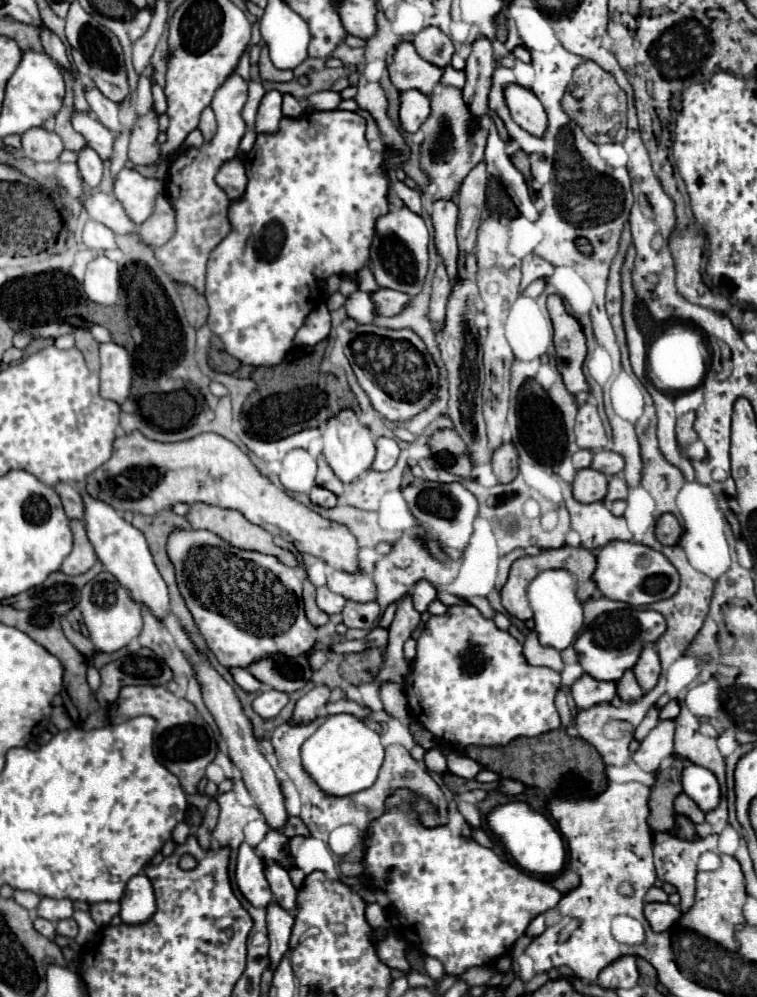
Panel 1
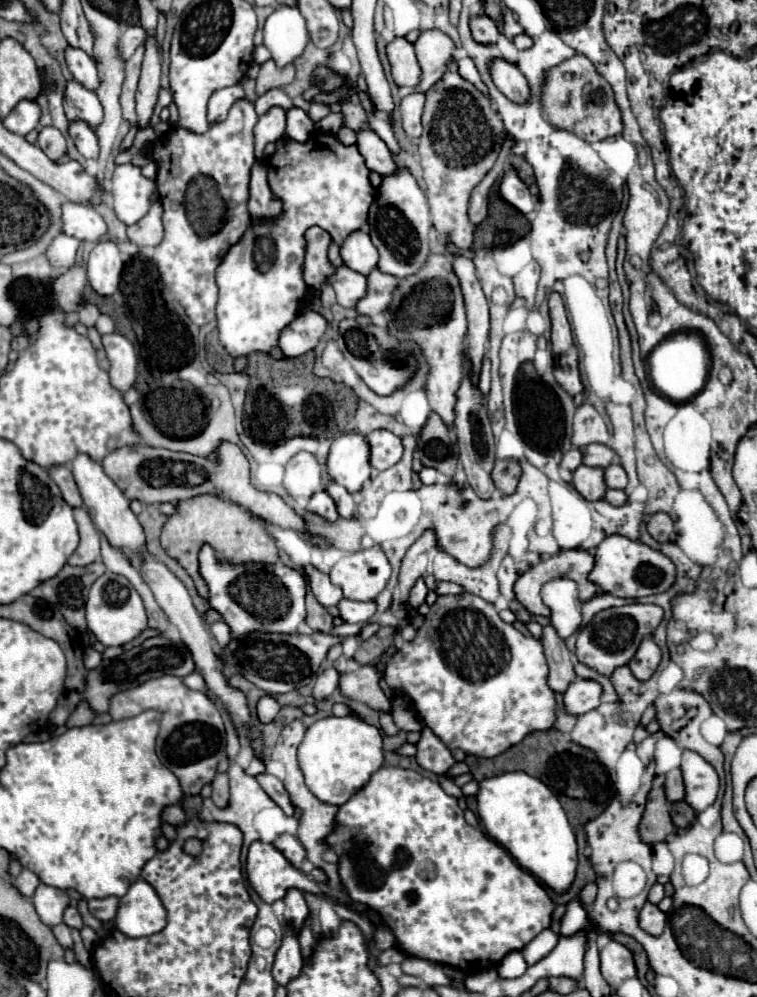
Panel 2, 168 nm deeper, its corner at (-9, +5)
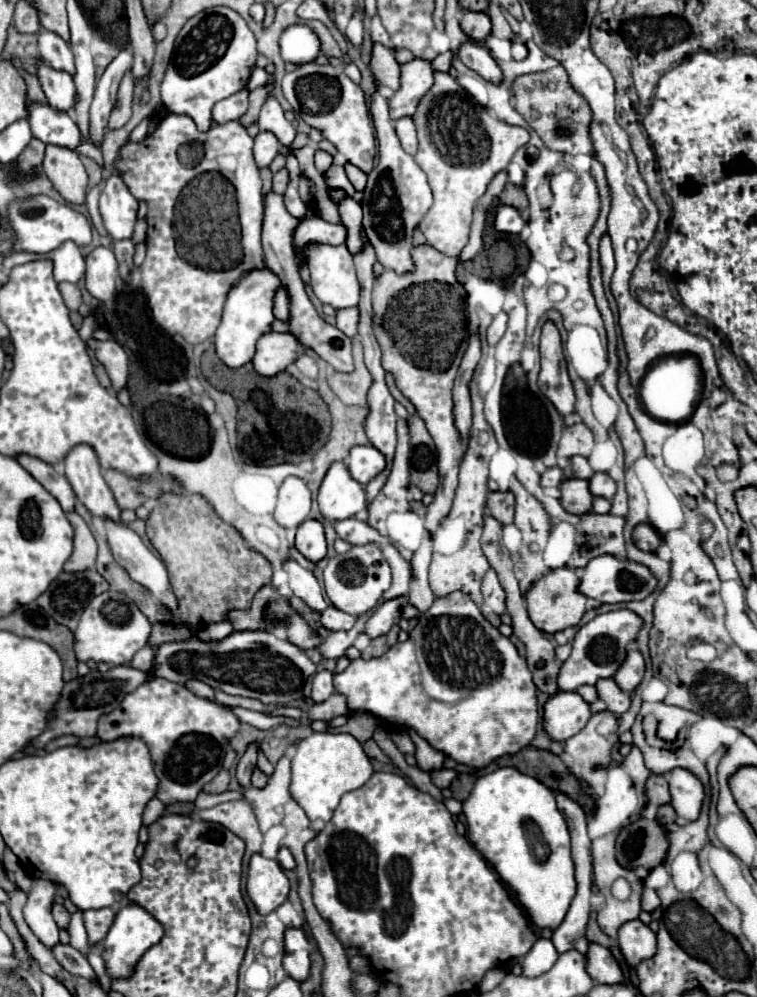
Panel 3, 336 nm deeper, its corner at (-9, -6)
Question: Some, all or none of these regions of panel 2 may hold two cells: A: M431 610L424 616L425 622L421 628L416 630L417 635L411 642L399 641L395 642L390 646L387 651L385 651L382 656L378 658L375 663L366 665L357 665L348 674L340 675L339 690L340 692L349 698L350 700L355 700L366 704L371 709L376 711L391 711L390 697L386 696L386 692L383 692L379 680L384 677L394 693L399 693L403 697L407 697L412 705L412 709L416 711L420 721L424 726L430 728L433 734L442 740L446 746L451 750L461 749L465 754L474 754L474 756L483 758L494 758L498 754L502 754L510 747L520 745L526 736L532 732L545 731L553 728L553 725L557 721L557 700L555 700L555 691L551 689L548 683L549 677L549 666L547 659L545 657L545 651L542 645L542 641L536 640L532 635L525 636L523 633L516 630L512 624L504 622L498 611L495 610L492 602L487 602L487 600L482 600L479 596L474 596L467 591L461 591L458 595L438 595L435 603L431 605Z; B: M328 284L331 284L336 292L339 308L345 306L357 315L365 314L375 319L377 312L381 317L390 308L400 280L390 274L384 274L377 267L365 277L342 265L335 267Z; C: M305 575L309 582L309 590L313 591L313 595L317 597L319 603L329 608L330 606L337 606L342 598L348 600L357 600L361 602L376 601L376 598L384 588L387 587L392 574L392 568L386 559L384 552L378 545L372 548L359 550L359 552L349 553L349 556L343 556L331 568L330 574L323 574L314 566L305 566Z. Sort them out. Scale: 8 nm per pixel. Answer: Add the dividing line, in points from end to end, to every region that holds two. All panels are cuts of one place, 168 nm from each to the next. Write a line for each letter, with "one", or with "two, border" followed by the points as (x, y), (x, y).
A: two, border (397, 642), (397, 650), (384, 669), (384, 675)
B: two, border (366, 276), (367, 293), (353, 310)
C: two, border (329, 575), (331, 582), (340, 589), (343, 597)

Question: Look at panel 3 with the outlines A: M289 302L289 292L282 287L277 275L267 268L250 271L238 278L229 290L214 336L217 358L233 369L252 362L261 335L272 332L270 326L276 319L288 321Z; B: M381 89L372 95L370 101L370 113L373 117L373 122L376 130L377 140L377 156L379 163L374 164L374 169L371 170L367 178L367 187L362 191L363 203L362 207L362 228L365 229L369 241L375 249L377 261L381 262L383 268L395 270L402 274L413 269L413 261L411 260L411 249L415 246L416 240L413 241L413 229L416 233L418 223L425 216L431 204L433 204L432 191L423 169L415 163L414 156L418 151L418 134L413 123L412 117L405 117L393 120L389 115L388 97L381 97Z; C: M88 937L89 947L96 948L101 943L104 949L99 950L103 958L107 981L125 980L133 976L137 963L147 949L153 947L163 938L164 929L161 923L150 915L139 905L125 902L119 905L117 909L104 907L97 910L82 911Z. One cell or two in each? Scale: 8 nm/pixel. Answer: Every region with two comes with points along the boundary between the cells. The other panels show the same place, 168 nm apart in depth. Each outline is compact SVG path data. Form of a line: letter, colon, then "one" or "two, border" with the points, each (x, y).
A: two, border (281, 285), (272, 298), (271, 312), (276, 318)
B: two, border (395, 120), (393, 130), (398, 141), (413, 156)
C: two, border (116, 909), (114, 919), (102, 938), (101, 943)

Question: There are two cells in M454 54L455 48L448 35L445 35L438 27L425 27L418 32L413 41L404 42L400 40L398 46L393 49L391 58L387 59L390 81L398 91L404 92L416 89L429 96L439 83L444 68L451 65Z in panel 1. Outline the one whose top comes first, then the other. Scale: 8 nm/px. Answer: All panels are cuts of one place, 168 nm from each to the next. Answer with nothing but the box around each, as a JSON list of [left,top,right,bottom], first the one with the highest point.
[[411,27,455,70],[387,40,444,96]]

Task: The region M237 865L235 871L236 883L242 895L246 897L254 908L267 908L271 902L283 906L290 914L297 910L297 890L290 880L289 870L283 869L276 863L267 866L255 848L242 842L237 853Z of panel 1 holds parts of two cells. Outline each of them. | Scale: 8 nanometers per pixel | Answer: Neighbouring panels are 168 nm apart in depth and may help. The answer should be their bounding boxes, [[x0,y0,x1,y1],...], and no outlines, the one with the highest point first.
[[236,842,273,908],[265,863,297,914]]

